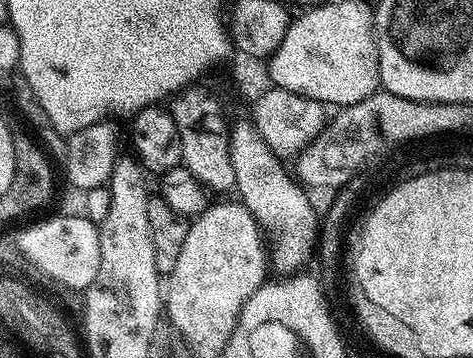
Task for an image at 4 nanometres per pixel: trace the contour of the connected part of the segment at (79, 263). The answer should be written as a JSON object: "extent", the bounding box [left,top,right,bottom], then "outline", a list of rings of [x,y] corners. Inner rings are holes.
{"extent":[17,215,101,291],"outline":[[[54,215],[48,221],[39,221],[20,231],[17,246],[29,263],[42,266],[42,269],[66,281],[74,291],[88,289],[91,286],[91,277],[97,277],[97,271],[101,267],[99,226],[86,217]]]}

